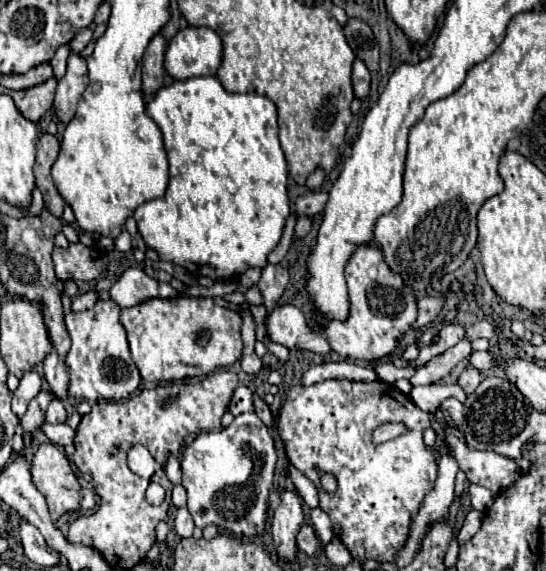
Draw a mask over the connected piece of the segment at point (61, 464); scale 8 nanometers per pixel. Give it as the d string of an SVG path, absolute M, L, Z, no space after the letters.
M45 441L45 443L39 445L39 449L35 451L33 461L31 461L31 475L33 475L35 487L47 499L49 513L51 513L53 521L57 521L67 511L77 511L79 509L79 481L77 481L71 465L69 465L69 459L67 459L65 451L59 445L55 445L51 441Z

